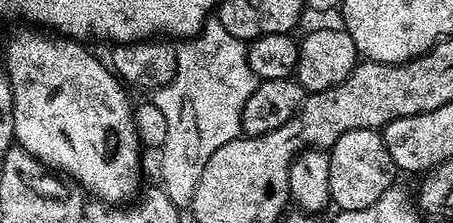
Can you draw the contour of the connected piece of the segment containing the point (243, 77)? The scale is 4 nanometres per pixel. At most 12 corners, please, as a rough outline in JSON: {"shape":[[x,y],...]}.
{"shape":[[218,19],[154,90],[161,188],[190,206],[213,151],[240,136],[257,84]]}

